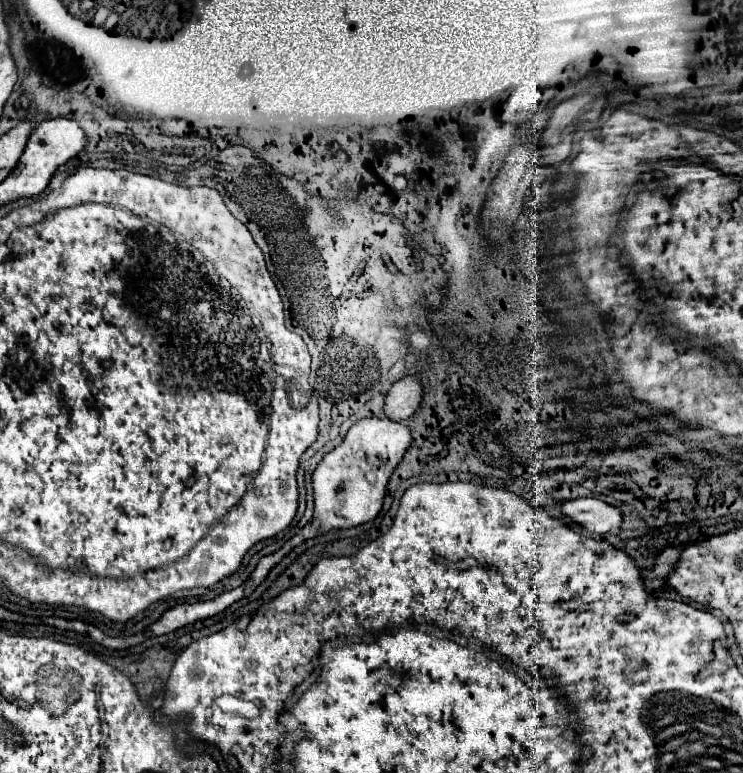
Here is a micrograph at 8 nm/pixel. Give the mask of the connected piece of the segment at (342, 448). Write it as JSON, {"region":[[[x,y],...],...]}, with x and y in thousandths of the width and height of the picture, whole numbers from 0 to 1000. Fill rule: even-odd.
{"region":[[[486,541],[480,543],[464,569],[437,587],[432,600],[421,611],[421,631],[424,631],[424,665],[413,680],[405,683],[402,691],[397,691],[389,701],[384,701],[381,709],[373,714],[354,719],[341,737],[335,748],[335,758],[349,758],[362,737],[400,704],[410,701],[413,696],[421,696],[427,691],[443,688],[445,683],[475,683],[480,678],[502,673],[515,655],[515,644],[521,636],[521,624],[529,613],[529,608],[542,595],[542,587],[553,580],[553,556],[542,546],[526,546],[518,541]]]}

